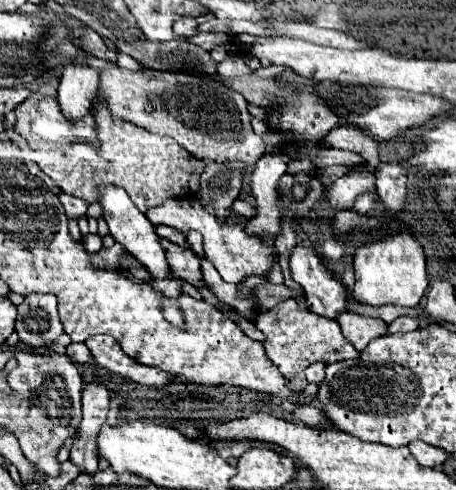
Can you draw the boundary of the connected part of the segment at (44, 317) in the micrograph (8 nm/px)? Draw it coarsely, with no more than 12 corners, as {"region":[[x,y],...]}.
{"region":[[30,294],[16,332],[34,350],[48,348],[62,322],[56,296]]}

